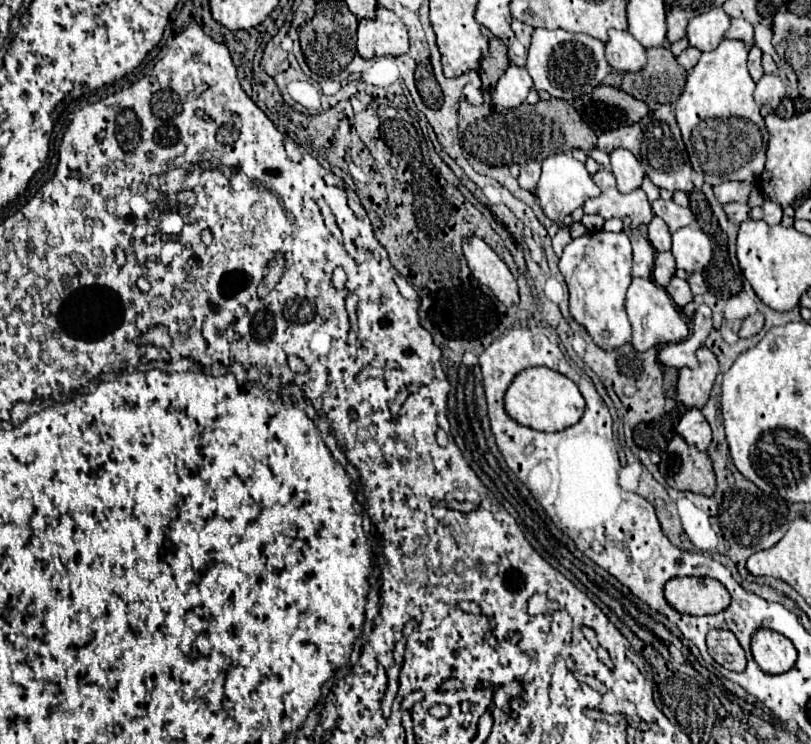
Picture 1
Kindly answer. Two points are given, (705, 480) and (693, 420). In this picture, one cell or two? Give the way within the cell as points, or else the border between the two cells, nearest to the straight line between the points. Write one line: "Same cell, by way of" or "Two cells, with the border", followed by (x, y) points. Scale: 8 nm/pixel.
Two cells, with the border (674, 433), (676, 435), (681, 436), (681, 438), (683, 438), (683, 440), (685, 440), (687, 444), (696, 446), (701, 452), (706, 452)

